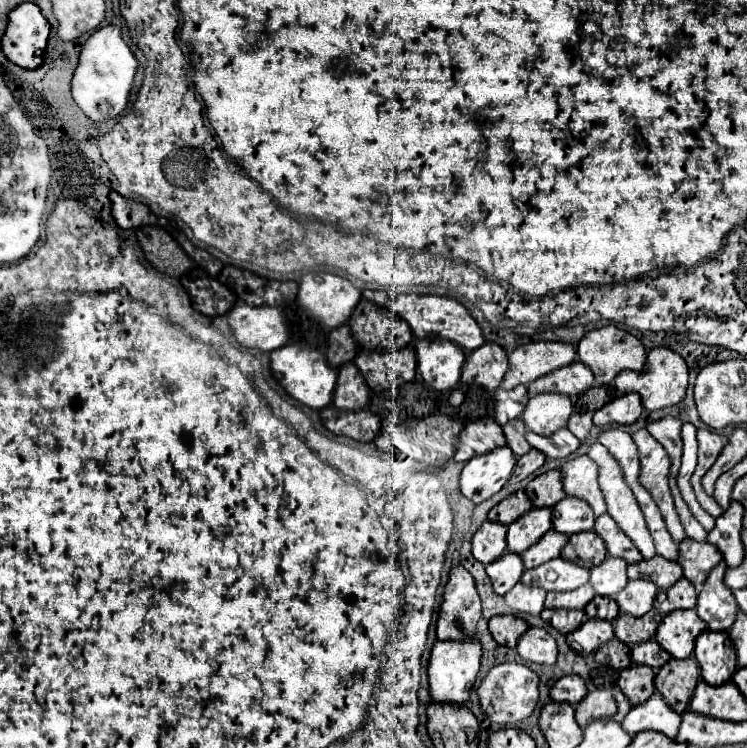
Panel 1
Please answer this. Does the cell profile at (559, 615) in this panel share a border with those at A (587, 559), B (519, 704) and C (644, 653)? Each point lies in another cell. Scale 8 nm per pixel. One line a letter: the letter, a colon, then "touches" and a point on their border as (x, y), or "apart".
A: apart
B: apart
C: apart

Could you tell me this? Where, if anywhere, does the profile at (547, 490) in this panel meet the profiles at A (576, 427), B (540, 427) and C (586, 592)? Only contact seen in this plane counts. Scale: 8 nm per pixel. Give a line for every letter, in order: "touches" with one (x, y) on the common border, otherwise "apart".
A: apart
B: apart
C: apart

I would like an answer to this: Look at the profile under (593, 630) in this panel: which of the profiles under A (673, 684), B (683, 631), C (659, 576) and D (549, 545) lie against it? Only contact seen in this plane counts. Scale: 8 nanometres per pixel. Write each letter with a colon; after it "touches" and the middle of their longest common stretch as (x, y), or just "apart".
A: apart
B: apart
C: apart
D: apart

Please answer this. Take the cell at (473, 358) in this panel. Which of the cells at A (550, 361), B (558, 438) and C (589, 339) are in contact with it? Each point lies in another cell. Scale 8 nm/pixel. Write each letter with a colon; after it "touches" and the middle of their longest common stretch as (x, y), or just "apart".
A: touches (506, 370)
B: apart
C: apart

